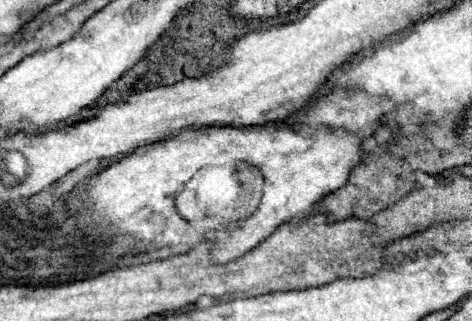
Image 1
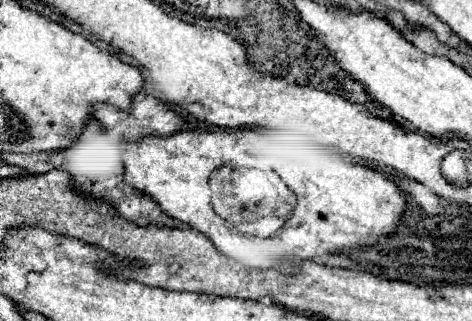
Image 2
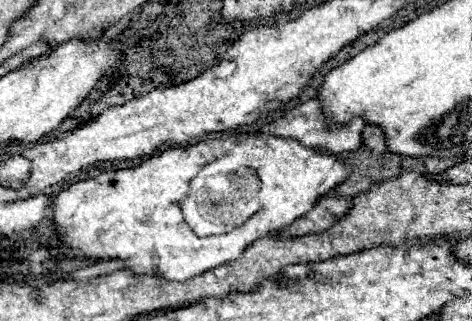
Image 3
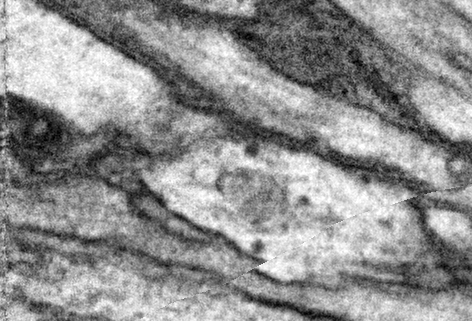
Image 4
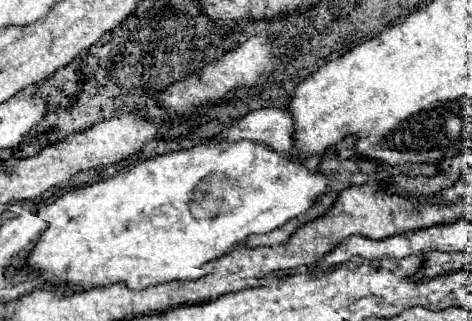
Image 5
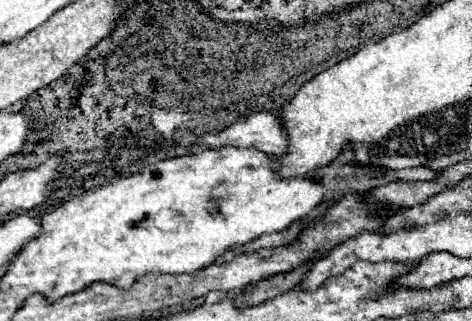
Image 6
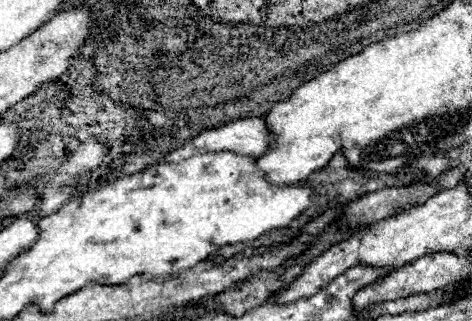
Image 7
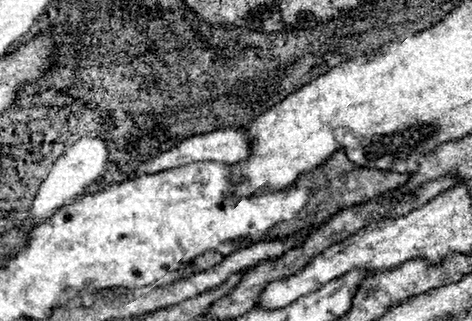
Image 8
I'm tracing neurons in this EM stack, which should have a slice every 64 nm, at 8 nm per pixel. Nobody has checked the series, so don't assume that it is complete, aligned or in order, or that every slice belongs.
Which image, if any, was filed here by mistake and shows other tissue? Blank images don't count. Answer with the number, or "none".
none

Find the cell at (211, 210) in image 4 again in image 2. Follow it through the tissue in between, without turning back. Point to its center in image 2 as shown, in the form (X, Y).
(339, 208)

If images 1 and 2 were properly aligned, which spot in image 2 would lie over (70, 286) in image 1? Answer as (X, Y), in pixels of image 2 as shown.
(401, 286)

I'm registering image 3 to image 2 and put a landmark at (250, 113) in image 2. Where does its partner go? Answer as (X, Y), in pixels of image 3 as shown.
(221, 113)

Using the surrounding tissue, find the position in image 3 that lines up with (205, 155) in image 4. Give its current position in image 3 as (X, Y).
(272, 158)

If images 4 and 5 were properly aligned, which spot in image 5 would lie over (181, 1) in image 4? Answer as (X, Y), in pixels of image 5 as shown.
(290, 2)

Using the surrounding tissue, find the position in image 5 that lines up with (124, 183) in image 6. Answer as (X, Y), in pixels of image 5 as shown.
(118, 181)

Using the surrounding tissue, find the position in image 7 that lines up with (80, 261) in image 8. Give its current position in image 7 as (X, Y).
(86, 256)

